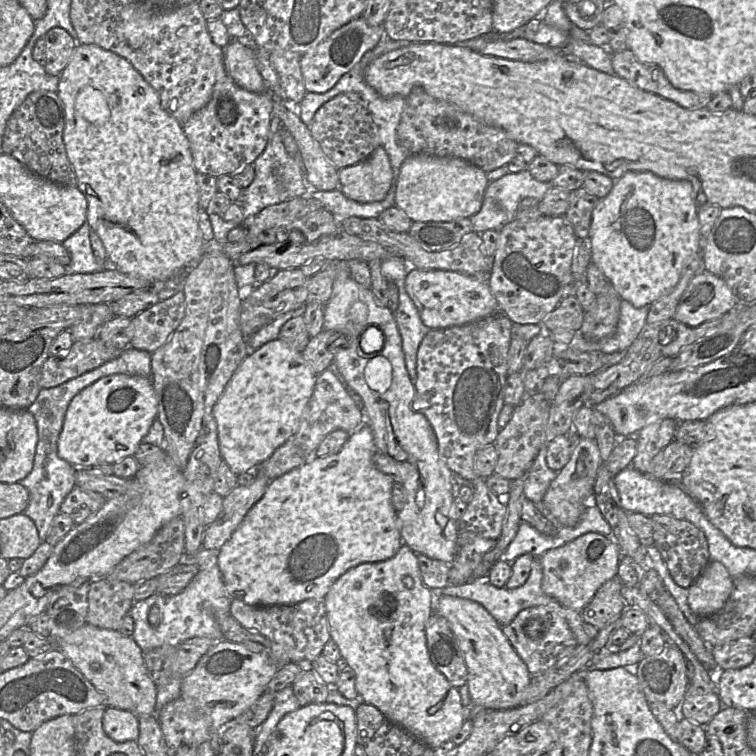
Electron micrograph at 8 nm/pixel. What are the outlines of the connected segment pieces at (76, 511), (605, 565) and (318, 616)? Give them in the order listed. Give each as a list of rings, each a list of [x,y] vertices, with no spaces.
[[[75,487],[60,505],[60,512],[78,525],[96,514],[105,502],[106,498],[100,493]]]
[[[589,532],[545,552],[540,562],[543,570],[542,591],[561,605],[581,612],[605,582],[617,577],[620,548],[615,540]]]
[[[232,599],[230,614],[244,627],[257,631],[275,644],[280,645],[291,662],[310,664],[331,639],[326,608],[323,601],[307,599],[290,605],[251,606],[240,599]]]

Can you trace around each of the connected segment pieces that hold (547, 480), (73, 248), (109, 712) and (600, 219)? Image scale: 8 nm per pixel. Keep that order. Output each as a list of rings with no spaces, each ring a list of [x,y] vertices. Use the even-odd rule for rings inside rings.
[[[550,442],[545,443],[545,445],[540,448],[524,483],[523,495],[533,503],[542,502],[549,485],[559,472],[553,471],[547,465],[546,454],[549,443]]]
[[[87,221],[65,239],[62,245],[68,251],[71,262],[67,270],[71,273],[95,273],[105,270],[103,264],[98,264],[93,254],[90,241],[90,226]]]
[[[107,707],[103,716],[103,729],[116,742],[137,741],[139,719],[130,711]]]
[[[630,171],[615,180],[610,193],[599,199],[592,213],[592,222],[588,236],[588,244],[591,252],[591,261],[599,267],[609,283],[615,288],[622,300],[628,301],[635,308],[650,306],[660,298],[668,295],[678,284],[682,273],[690,260],[700,252],[702,244],[700,222],[698,218],[698,206],[694,200],[693,185],[687,180],[670,180],[657,176],[649,171]]]

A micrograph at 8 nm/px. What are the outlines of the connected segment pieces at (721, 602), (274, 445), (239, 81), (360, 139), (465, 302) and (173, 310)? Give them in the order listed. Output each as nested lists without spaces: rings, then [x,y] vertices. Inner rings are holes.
[[[711,560],[689,589],[688,603],[699,618],[709,617],[723,608],[733,589],[733,577],[718,561]]]
[[[280,338],[250,350],[213,408],[219,451],[234,474],[255,471],[277,448],[294,438],[317,376],[302,352]]]
[[[232,39],[224,48],[224,66],[227,74],[241,88],[254,93],[269,90],[257,68],[256,50],[251,41]]]
[[[342,93],[325,102],[316,111],[308,128],[338,170],[366,159],[380,146],[378,126],[356,93]]]
[[[409,267],[405,289],[416,306],[423,324],[430,330],[469,324],[499,312],[488,277],[472,277],[455,271],[420,270]]]
[[[179,291],[132,317],[130,347],[149,353],[156,351],[169,340],[181,323],[185,306],[185,295]]]

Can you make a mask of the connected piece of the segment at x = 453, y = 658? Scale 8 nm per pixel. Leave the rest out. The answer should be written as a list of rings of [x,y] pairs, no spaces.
[[[433,612],[425,626],[426,644],[436,669],[450,684],[460,688],[467,683],[467,666],[447,620]]]

